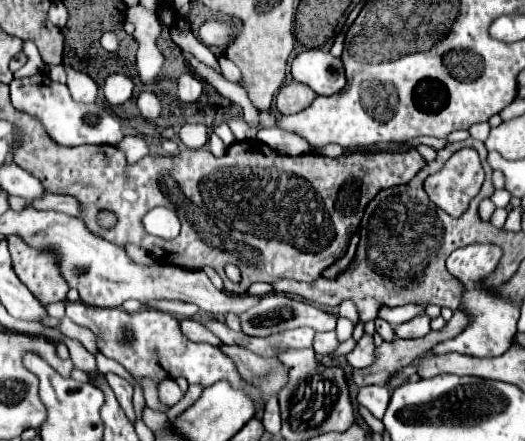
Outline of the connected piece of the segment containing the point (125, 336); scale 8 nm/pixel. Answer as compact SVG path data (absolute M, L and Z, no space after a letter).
M63 300L63 304L67 308L65 314L75 324L85 326L97 334L101 354L117 360L121 366L125 366L129 374L137 378L149 376L155 382L165 380L165 376L173 376L173 378L185 376L187 382L195 382L203 386L211 386L217 380L229 380L235 388L245 388L251 392L251 396L257 400L255 416L257 418L263 416L261 392L255 386L245 384L241 376L237 376L233 362L227 356L221 356L221 352L217 352L215 346L205 342L191 342L189 338L185 338L179 330L179 322L171 314L151 308L143 308L135 314L127 314L123 308L95 308L83 302L69 302L69 300Z

